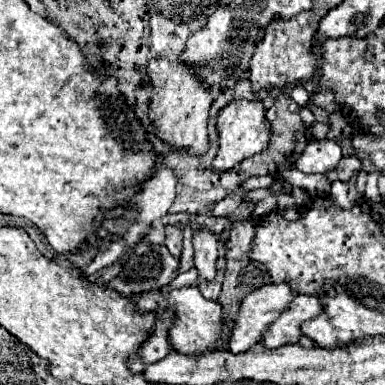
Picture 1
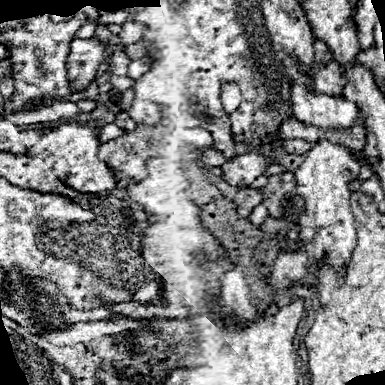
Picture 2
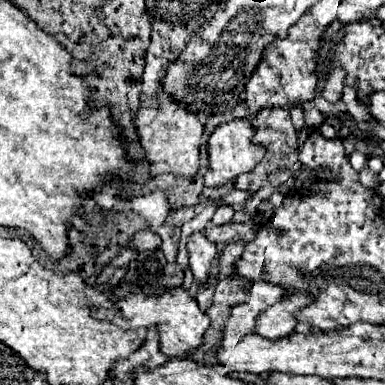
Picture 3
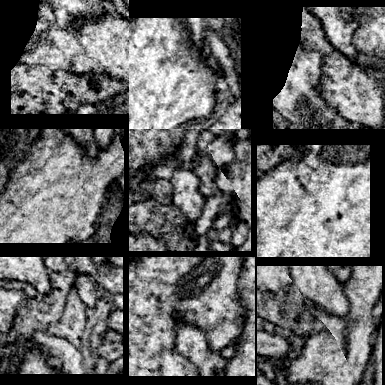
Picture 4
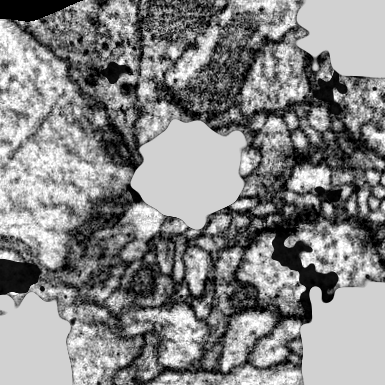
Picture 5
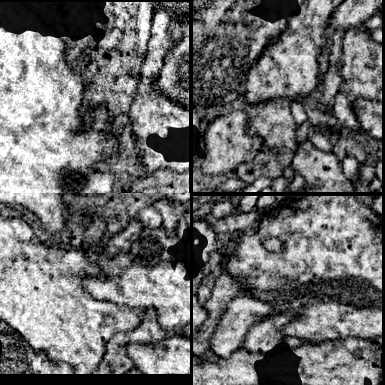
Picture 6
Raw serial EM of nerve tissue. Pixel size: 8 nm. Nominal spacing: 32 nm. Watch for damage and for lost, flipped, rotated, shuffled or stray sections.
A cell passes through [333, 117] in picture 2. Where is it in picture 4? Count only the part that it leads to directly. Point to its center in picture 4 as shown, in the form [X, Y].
[312, 278]

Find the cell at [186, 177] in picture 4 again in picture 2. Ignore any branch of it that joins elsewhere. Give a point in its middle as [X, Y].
[246, 23]

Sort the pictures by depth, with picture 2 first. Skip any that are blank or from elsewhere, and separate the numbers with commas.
2, 6, 3, 5, 1, 4

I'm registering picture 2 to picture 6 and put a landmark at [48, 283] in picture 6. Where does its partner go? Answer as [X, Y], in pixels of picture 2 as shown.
[357, 291]

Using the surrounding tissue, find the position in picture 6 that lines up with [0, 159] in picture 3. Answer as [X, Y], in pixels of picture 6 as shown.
[0, 149]

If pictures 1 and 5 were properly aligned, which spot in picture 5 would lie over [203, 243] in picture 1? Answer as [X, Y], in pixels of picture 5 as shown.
[194, 263]

